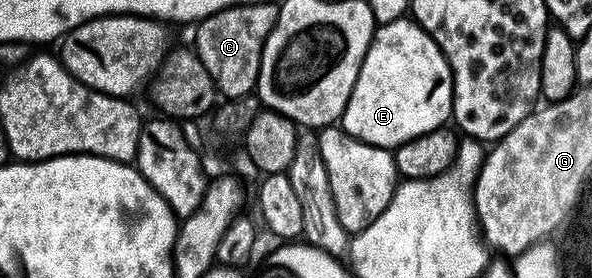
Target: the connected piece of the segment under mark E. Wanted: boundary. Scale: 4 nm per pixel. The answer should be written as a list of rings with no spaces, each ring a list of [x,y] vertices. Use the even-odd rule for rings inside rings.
[[[402,17],[378,26],[369,43],[369,51],[365,51],[353,91],[343,108],[342,129],[358,141],[394,151],[401,143],[417,139],[417,135],[444,128],[452,120],[452,111],[453,75],[441,47],[437,47],[433,38],[414,19]]]

